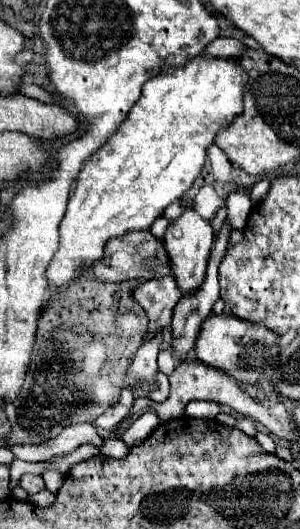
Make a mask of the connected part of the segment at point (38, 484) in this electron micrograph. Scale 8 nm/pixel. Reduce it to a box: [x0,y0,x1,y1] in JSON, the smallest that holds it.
[19,475,45,495]

